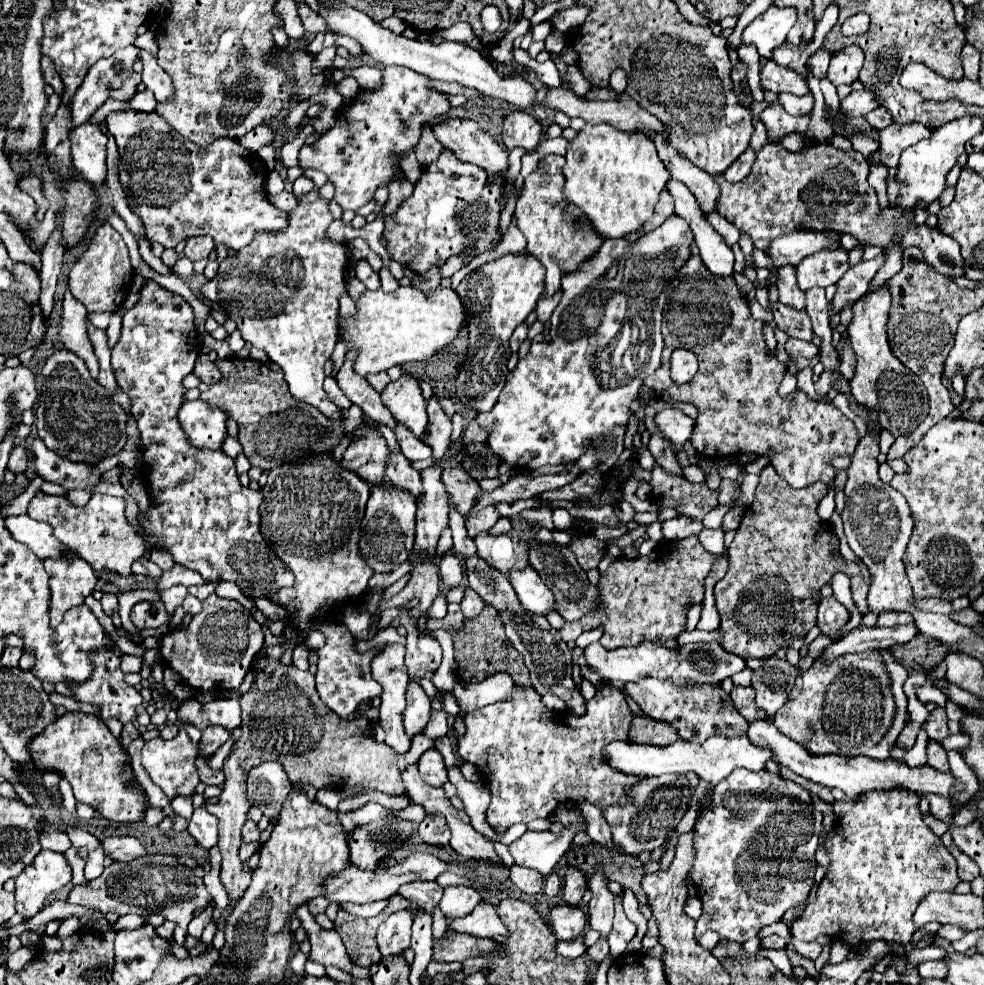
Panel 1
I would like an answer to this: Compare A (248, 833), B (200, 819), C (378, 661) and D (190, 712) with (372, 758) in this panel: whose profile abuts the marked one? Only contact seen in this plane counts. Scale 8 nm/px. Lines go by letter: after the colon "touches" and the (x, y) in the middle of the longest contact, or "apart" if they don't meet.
A: touches (241, 829)
B: touches (217, 822)
C: touches (391, 746)
D: touches (240, 712)

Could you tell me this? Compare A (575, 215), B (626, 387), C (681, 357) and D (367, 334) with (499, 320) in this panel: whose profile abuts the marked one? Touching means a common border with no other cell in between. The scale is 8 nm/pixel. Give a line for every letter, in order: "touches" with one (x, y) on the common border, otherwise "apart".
A: touches (542, 265)
B: touches (497, 397)
C: apart
D: touches (465, 306)

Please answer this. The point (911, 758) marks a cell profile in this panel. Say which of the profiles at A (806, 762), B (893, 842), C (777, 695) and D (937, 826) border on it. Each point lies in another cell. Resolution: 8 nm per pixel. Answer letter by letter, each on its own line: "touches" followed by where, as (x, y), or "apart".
A: touches (906, 763)
B: apart
C: apart
D: apart

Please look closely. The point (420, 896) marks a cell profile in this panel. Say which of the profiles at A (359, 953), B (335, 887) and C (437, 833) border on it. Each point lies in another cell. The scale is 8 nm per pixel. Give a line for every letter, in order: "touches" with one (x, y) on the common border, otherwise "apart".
A: touches (408, 900)
B: touches (415, 882)
C: apart

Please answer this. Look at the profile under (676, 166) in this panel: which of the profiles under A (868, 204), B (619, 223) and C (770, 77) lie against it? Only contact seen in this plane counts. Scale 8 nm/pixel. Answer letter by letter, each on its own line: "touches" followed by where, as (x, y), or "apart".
A: touches (718, 190)
B: touches (657, 152)
C: apart

